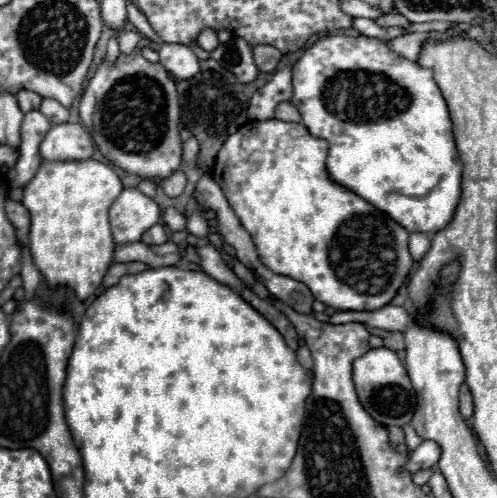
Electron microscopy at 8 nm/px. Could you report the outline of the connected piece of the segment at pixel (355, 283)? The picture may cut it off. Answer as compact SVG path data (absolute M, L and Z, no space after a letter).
M277 118L263 120L263 122L253 120L253 122L243 124L233 136L229 136L225 140L225 146L221 148L221 154L217 156L213 172L223 172L223 174L219 174L217 182L223 188L225 196L227 196L231 208L235 210L235 214L239 216L241 224L253 236L253 242L255 242L257 252L259 252L259 258L267 268L271 268L277 274L283 274L283 276L289 276L293 280L299 280L299 282L307 284L307 288L313 292L313 298L323 302L329 308L335 308L335 310L379 310L379 308L383 308L385 304L389 304L395 298L397 290L401 288L401 284L405 282L405 278L407 278L407 274L409 274L409 270L413 266L413 258L411 258L409 248L407 248L409 232L401 224L397 224L393 218L389 218L385 212L377 210L373 204L369 204L367 200L363 200L361 196L351 192L349 188L345 188L345 186L341 186L341 184L337 184L337 182L333 182L329 178L327 168L325 168L327 148L329 148L329 144L323 138L311 136L309 130L303 124L283 122L283 120L277 120Z

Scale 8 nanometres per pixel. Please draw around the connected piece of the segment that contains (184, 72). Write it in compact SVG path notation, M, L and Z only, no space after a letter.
M161 44L161 64L175 78L193 78L199 72L199 58L187 44Z

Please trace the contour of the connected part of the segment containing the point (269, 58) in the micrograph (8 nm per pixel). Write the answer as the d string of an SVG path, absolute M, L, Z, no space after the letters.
M261 44L261 46L253 46L253 56L255 56L255 64L259 68L259 72L273 72L281 60L281 52L277 52L277 48Z

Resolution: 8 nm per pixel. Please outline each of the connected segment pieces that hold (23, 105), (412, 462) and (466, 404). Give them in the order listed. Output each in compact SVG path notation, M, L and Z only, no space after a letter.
M29 90L17 92L15 98L17 98L17 104L19 104L21 112L29 112L33 108L39 108L39 104L41 104L41 96L35 94L35 92L29 92Z
M425 440L417 450L413 450L409 454L409 462L405 464L405 470L417 472L421 468L431 468L439 462L439 458L441 458L439 444L433 442L433 440Z
M461 384L461 390L459 390L459 410L461 410L463 418L473 416L473 398L471 398L467 384Z

